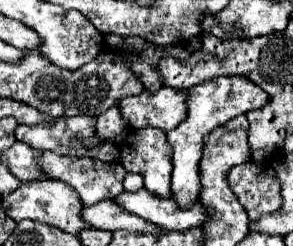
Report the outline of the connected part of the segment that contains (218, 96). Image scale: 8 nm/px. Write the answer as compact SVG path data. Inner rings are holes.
M228 75L228 77L216 77L204 83L198 83L190 87L190 97L188 97L188 117L172 131L168 131L168 143L174 149L172 155L172 193L178 201L180 207L192 205L198 195L200 195L200 173L198 173L198 163L202 157L202 147L204 147L204 135L208 135L212 129L228 123L230 119L262 109L268 103L268 93L264 93L260 87L256 87L250 79L244 79L240 75Z

